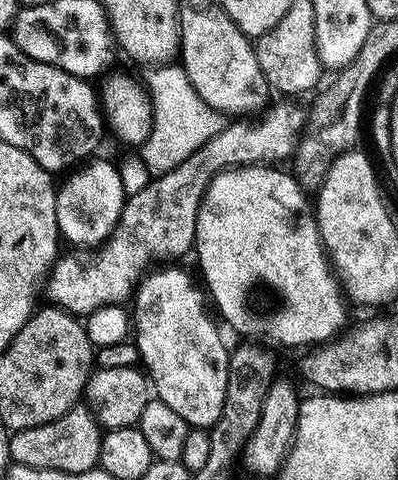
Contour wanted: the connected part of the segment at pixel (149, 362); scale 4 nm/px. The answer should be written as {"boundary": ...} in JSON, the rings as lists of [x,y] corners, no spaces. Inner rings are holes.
{"boundary":[[[165,265],[162,271],[150,270],[137,284],[131,299],[131,327],[135,335],[137,331],[137,354],[156,398],[175,409],[179,417],[189,422],[190,428],[212,429],[215,421],[219,421],[219,413],[223,413],[223,401],[227,397],[231,351],[228,346],[225,348],[209,316],[210,308],[198,280],[177,266],[181,265]]]}

